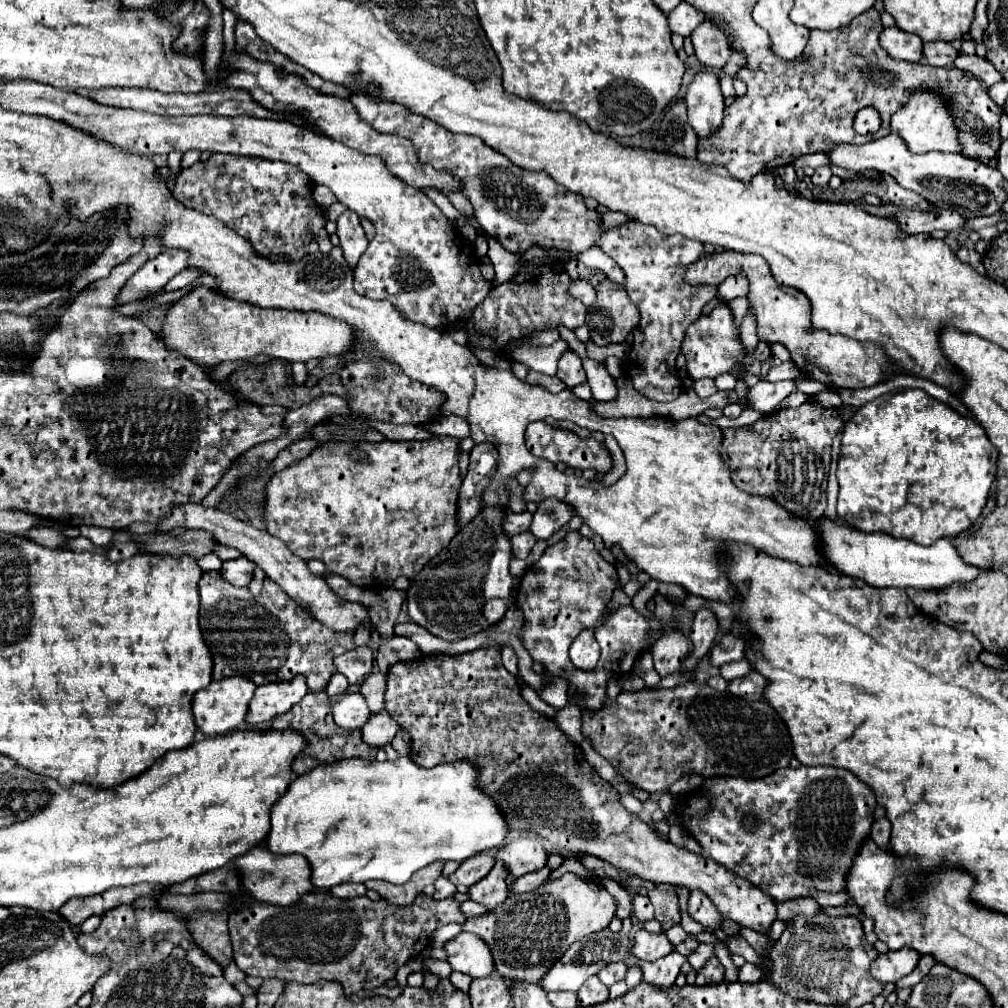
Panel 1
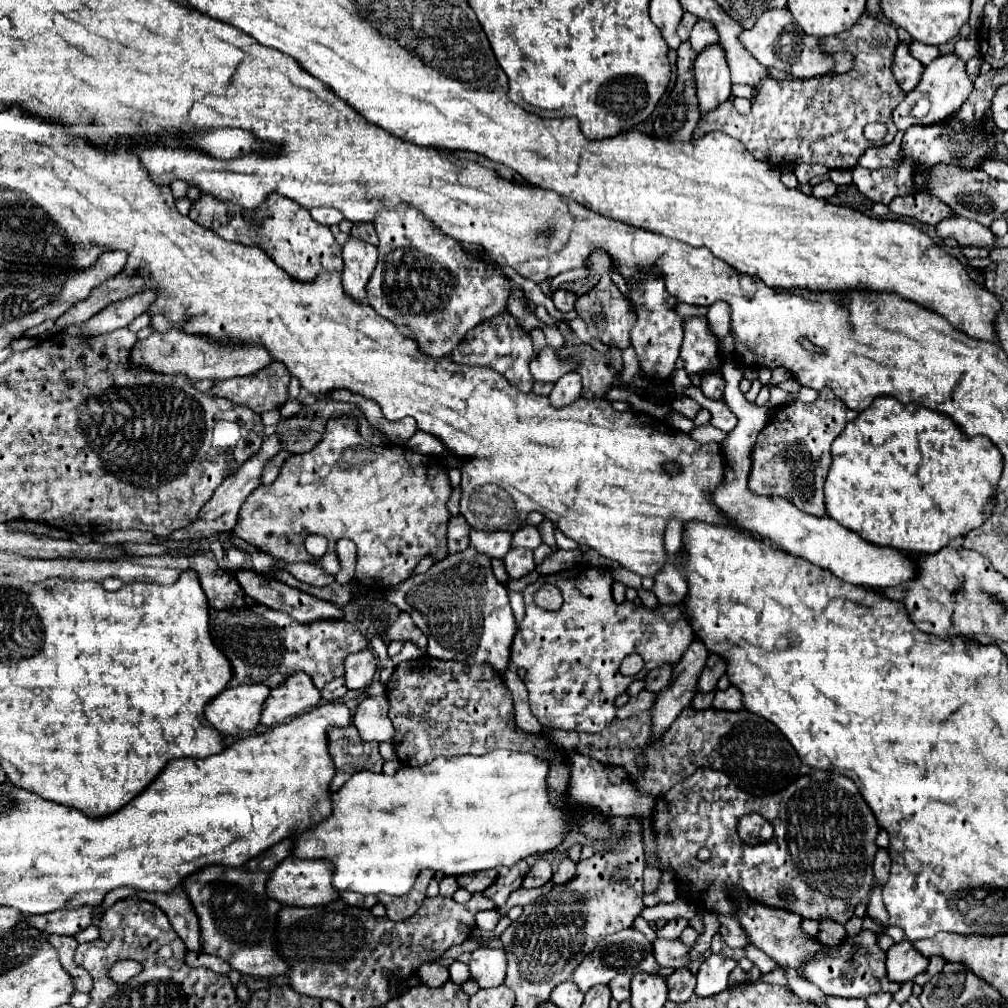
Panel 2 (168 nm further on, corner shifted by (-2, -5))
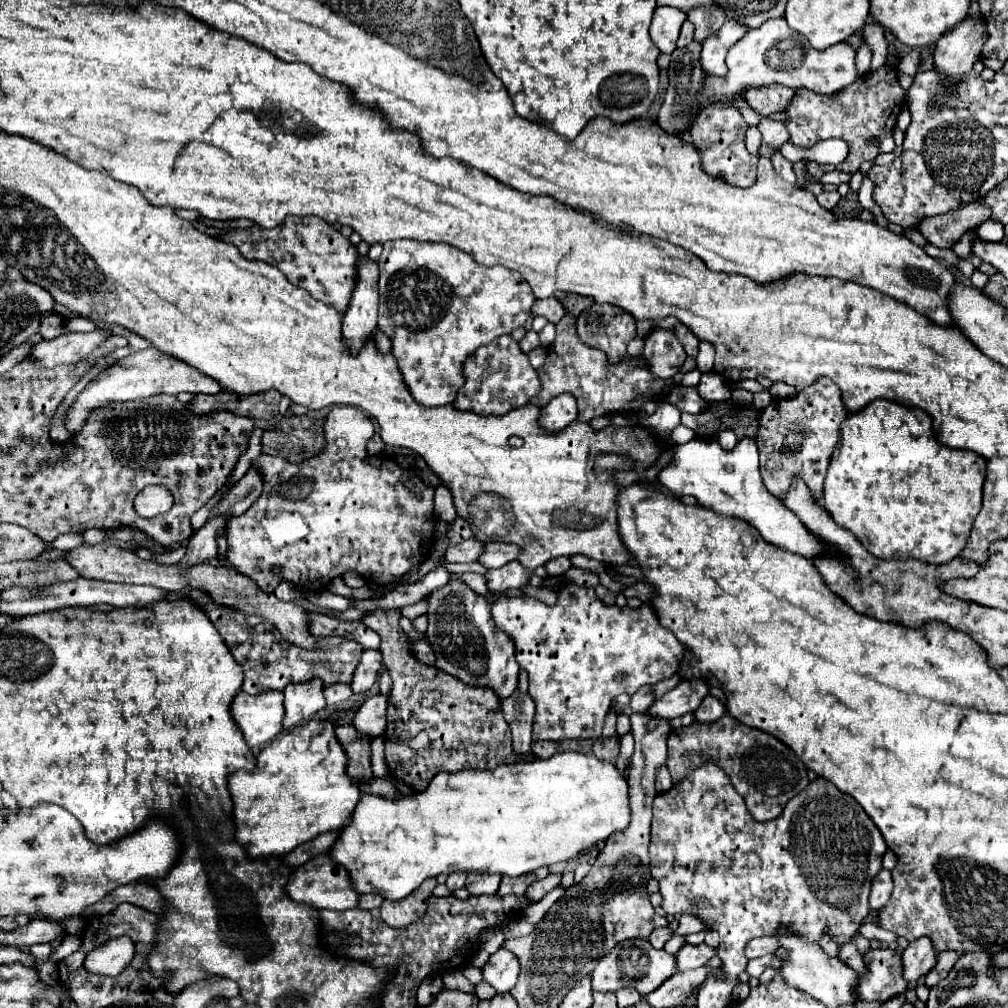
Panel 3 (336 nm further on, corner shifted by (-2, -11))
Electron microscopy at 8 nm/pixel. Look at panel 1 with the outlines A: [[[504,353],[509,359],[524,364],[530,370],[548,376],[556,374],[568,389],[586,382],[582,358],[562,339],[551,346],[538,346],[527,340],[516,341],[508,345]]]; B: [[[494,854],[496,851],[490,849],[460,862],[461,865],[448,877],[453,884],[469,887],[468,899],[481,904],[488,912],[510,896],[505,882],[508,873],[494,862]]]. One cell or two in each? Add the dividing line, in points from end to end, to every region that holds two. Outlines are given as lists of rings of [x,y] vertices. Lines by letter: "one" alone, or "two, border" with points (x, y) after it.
A: two, border (568, 347), (557, 360), (556, 373)
B: two, border (496, 864), (485, 877), (469, 887)

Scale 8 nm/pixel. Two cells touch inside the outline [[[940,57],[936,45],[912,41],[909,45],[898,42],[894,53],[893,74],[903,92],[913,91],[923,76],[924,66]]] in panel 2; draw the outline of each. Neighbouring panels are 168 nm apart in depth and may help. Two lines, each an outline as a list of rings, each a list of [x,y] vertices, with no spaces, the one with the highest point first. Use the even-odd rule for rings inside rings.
[[[912,41],[908,47],[909,54],[914,59],[918,59],[923,66],[929,65],[934,59],[940,57],[940,50],[936,45],[926,45],[925,43],[918,43],[918,41]]]
[[[898,42],[894,53],[893,74],[903,92],[913,91],[923,76],[924,66],[909,54],[909,47]]]

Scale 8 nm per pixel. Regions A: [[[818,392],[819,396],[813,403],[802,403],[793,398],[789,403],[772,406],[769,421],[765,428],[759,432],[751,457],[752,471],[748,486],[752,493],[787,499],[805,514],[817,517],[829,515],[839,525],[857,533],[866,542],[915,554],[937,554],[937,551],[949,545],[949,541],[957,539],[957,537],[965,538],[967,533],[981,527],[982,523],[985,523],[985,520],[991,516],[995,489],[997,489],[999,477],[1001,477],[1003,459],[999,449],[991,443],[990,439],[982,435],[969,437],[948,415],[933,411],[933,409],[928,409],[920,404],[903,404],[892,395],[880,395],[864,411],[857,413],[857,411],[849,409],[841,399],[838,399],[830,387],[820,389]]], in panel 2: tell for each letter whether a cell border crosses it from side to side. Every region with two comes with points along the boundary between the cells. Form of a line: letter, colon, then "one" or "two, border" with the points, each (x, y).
A: two, border (859, 413), (830, 444), (831, 462), (823, 483), (823, 499), (826, 513)

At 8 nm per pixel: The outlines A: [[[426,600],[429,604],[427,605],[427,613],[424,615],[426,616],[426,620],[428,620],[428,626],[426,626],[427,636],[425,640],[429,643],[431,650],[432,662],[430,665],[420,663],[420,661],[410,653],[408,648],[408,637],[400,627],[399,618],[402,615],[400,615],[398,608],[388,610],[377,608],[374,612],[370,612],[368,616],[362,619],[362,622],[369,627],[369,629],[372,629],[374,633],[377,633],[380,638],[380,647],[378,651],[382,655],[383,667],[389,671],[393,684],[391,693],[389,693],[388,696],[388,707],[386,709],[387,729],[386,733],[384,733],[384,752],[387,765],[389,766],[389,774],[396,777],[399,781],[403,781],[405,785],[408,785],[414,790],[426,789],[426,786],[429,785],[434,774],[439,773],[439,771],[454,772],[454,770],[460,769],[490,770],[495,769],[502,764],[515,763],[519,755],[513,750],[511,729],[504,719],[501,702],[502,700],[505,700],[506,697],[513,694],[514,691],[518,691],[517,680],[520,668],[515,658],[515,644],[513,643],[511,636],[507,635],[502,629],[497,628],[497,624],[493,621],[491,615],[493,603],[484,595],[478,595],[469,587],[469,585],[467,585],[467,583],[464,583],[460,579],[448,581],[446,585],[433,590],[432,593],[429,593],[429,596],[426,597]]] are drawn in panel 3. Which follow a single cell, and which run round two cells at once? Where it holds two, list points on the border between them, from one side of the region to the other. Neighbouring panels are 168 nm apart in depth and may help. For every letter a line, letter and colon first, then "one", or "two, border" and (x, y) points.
A: two, border (432, 662), (442, 671), (467, 684), (490, 687), (501, 700)

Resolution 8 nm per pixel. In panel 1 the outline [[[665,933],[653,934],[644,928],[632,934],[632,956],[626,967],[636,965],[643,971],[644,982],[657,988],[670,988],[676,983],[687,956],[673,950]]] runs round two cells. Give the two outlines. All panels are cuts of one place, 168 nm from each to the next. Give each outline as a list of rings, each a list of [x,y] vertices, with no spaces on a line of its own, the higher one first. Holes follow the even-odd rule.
[[[644,928],[632,934],[632,956],[646,962],[654,962],[662,956],[667,956],[674,949],[665,933],[653,934]]]
[[[673,950],[667,956],[662,956],[654,962],[646,962],[631,956],[627,959],[626,967],[636,965],[643,971],[644,982],[657,988],[670,988],[676,983],[677,975],[681,973],[685,962],[688,962],[687,956]]]

